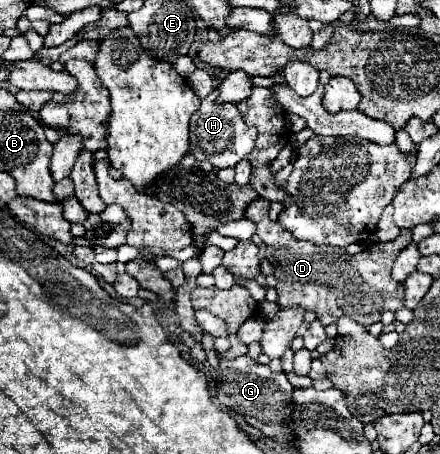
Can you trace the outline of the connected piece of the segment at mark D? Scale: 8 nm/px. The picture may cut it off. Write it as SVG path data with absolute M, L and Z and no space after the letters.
M257 198L249 208L247 208L247 218L251 218L257 226L257 236L265 242L265 258L275 264L275 276L279 278L277 284L277 304L281 308L303 308L307 312L315 312L317 318L327 326L337 322L341 316L349 316L353 318L357 324L369 328L371 324L381 320L381 314L385 310L397 310L403 306L403 286L395 284L395 280L391 278L391 264L395 260L395 256L407 246L411 244L411 230L401 230L401 234L387 242L387 244L373 244L369 248L365 248L359 254L347 254L343 248L315 248L315 244L307 244L303 240L295 240L289 232L283 232L279 228L277 222L269 220L269 200Z

